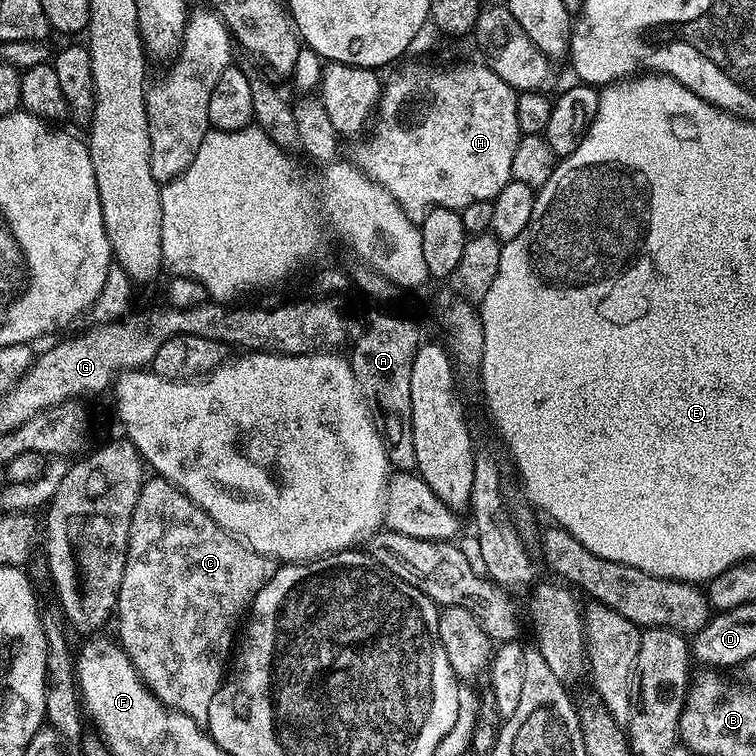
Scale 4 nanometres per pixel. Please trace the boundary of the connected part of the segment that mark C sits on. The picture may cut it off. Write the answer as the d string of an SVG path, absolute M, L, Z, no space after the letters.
M163 478L145 479L132 515L128 557L120 592L116 596L114 620L120 623L120 647L130 658L144 685L167 708L186 714L195 724L207 725L210 698L214 698L224 681L238 629L251 609L254 598L276 573L277 567L273 557L256 552L214 522L210 514L203 512L171 481Z

